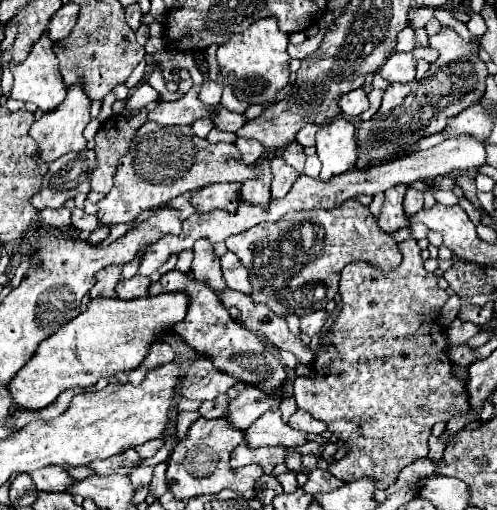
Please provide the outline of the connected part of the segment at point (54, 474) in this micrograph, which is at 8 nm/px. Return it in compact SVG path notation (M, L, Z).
M48 466L48 468L36 470L30 476L32 476L34 484L36 484L36 490L40 490L40 492L66 492L68 482L72 486L74 480L76 480L66 470L56 468L56 466Z

